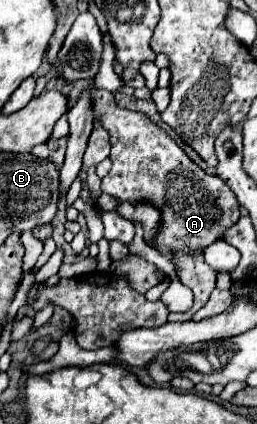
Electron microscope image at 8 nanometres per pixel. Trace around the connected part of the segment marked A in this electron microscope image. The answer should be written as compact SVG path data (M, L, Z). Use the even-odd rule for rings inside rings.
M93 90L91 94L93 104L95 104L95 118L103 122L103 126L109 130L111 134L111 162L113 168L111 172L103 178L101 182L101 190L131 202L131 204L153 204L159 208L161 212L161 224L155 232L153 244L155 248L169 260L175 264L175 254L179 252L195 252L195 250L205 250L207 244L213 244L217 240L223 238L223 232L227 228L231 228L235 224L235 220L239 220L239 202L235 200L235 194L231 192L231 188L227 188L227 184L223 184L223 180L219 180L217 174L207 174L203 172L179 146L173 138L169 138L169 134L157 126L147 114L143 112L133 112L133 110L123 110L117 108L113 94L107 90Z

